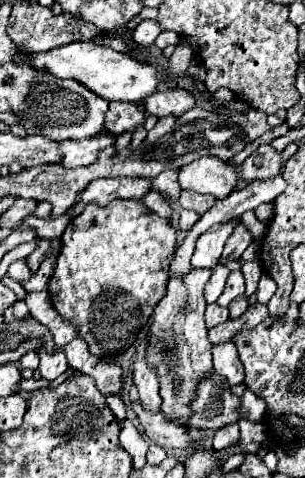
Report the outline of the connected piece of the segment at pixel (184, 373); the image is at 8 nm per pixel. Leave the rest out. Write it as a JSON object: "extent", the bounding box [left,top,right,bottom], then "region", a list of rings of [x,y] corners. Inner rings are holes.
{"extent":[149,270,213,424],"region":[[[191,270],[185,280],[169,280],[165,298],[157,304],[149,336],[153,336],[153,348],[149,348],[149,360],[157,364],[161,384],[161,410],[169,420],[181,424],[181,416],[189,414],[189,396],[193,396],[193,384],[213,370],[211,364],[211,342],[207,338],[207,326],[203,320],[205,298],[203,286],[211,278],[211,270]]]}

